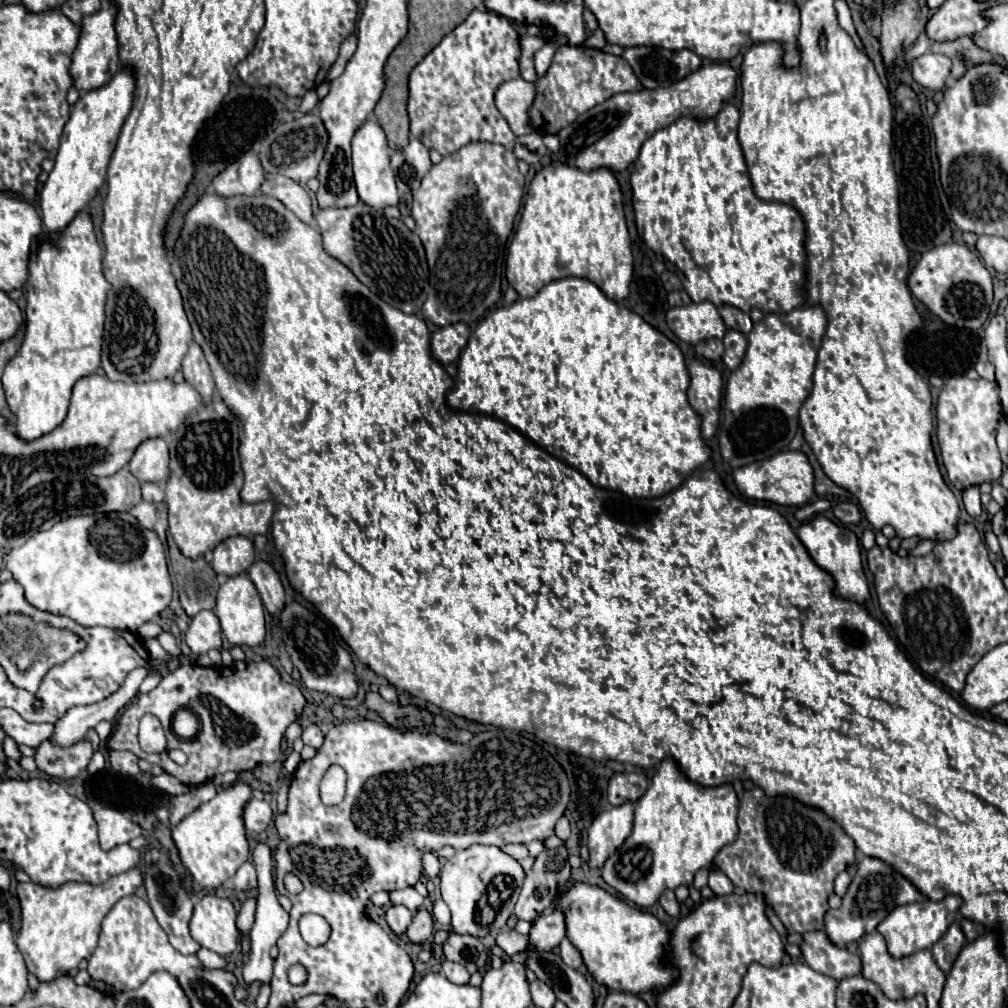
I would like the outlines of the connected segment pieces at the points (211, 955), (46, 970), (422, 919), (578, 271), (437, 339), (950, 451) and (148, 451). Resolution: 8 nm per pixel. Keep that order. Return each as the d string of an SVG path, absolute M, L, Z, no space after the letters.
M201 948L197 956L205 969L222 969L226 964L226 959L217 955L216 953L209 951L208 949Z
M139 867L115 875L99 885L77 881L59 887L43 887L33 881L17 883L17 897L21 901L21 931L17 935L17 945L21 947L27 969L37 975L39 981L51 981L59 973L75 969L83 957L89 957L95 951L101 921L107 911L111 911L121 897L133 895L141 885L143 873Z
M421 909L415 913L415 917L407 929L407 937L411 939L411 943L423 945L431 939L431 935L433 935L433 917L429 911Z
M563 163L545 165L529 185L519 227L507 249L505 267L505 277L509 285L519 293L519 297L535 297L543 285L555 279L583 277L595 283L611 301L626 299L630 293L633 275L633 255L631 239L625 225L623 197L613 173L609 169L583 173Z
M453 323L449 327L437 329L431 335L431 355L435 357L435 361L439 361L441 365L457 361L459 351L465 347L469 339L469 333L471 331L465 323Z
M951 377L945 387L939 393L937 399L937 439L941 447L941 457L943 465L947 469L947 477L951 485L959 491L971 487L971 485L981 485L981 483L995 483L1001 473L1003 473L1003 463L999 457L999 449L995 443L995 433L997 433L997 419L1001 415L1001 399L999 399L999 387L991 381L979 379L973 381L969 377Z
M163 439L141 443L129 463L129 469L141 483L167 483L171 475L167 443Z

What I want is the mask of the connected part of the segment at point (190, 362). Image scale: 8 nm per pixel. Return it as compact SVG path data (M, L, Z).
M191 341L189 351L183 359L183 375L203 395L203 401L209 403L215 391L215 381L211 377L211 369L203 355L203 349L195 341Z

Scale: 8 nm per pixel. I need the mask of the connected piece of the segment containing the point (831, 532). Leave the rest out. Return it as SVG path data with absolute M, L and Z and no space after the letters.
M817 515L817 517L809 519L809 521L805 521L799 527L797 535L803 541L803 545L807 547L809 555L815 559L815 563L833 575L833 579L835 579L835 593L839 597L853 599L857 603L869 601L869 587L867 587L863 565L861 565L859 541L857 541L857 537L855 537L855 533L851 529L833 523L827 517L823 517L823 515Z

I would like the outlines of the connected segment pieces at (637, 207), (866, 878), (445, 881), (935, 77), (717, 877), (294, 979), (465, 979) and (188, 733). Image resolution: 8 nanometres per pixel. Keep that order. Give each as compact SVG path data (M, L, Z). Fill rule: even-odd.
M727 103L727 105L723 105L723 109L713 119L699 123L695 119L681 117L673 125L659 129L651 137L647 137L641 151L639 151L639 157L633 163L631 179L629 179L631 189L633 189L635 223L637 223L637 227L641 227L647 247L653 249L655 253L663 255L667 265L683 275L683 279L681 279L683 287L695 303L707 299L707 301L715 303L715 307L733 305L733 307L737 307L745 313L749 313L753 307L759 307L763 313L789 313L789 311L797 309L799 305L803 305L803 301L805 301L805 247L803 247L805 225L803 225L803 219L797 213L797 209L793 209L791 205L761 201L759 197L755 197L751 179L749 179L749 173L747 173L747 165L745 165L745 159L743 159L743 151L741 151L741 145L739 145L739 139L737 139L737 133L735 133L737 125L739 125L739 111L737 111L735 105Z
M863 857L857 873L847 889L847 893L843 895L843 903L839 909L829 909L825 913L825 933L829 937L829 941L837 947L845 947L847 943L859 941L863 935L873 933L875 927L899 905L907 905L907 903L915 903L919 899L925 899L905 877L901 877L897 871L893 871L889 865L885 865L879 859L873 857Z
M471 845L469 849L457 851L441 869L441 897L447 903L447 907L451 909L451 913L453 913L451 929L437 931L433 939L439 939L439 945L443 945L451 933L487 937L487 935L503 929L507 925L509 915L513 913L513 905L515 905L515 899L519 895L521 885L523 885L523 869L521 869L521 865L515 859L511 859L509 855L505 855L499 847ZM497 875L507 875L507 877L513 879L513 893L511 893L511 899L503 907L499 907L499 911L495 913L495 919L489 925L485 925L485 923L479 923L479 919L477 919L477 903L487 893L487 887L491 885L491 881Z
M937 53L921 55L919 59L913 61L913 67L911 67L913 79L921 87L933 89L933 91L941 91L947 85L949 71L951 71L951 61L945 55L937 55Z
M713 871L709 875L709 887L713 889L715 895L729 895L729 893L734 892L734 885L729 883L727 875L721 873L721 871Z
M295 965L289 969L289 983L291 985L303 985L307 981L307 969L303 965Z
M445 961L443 963L443 975L455 983L455 985L467 985L469 983L469 973L463 965L459 963L451 963L451 961Z
M181 709L175 713L175 719L173 719L173 731L181 737L181 739L191 739L195 737L199 729L199 723L197 723L197 717L187 711L187 709Z

